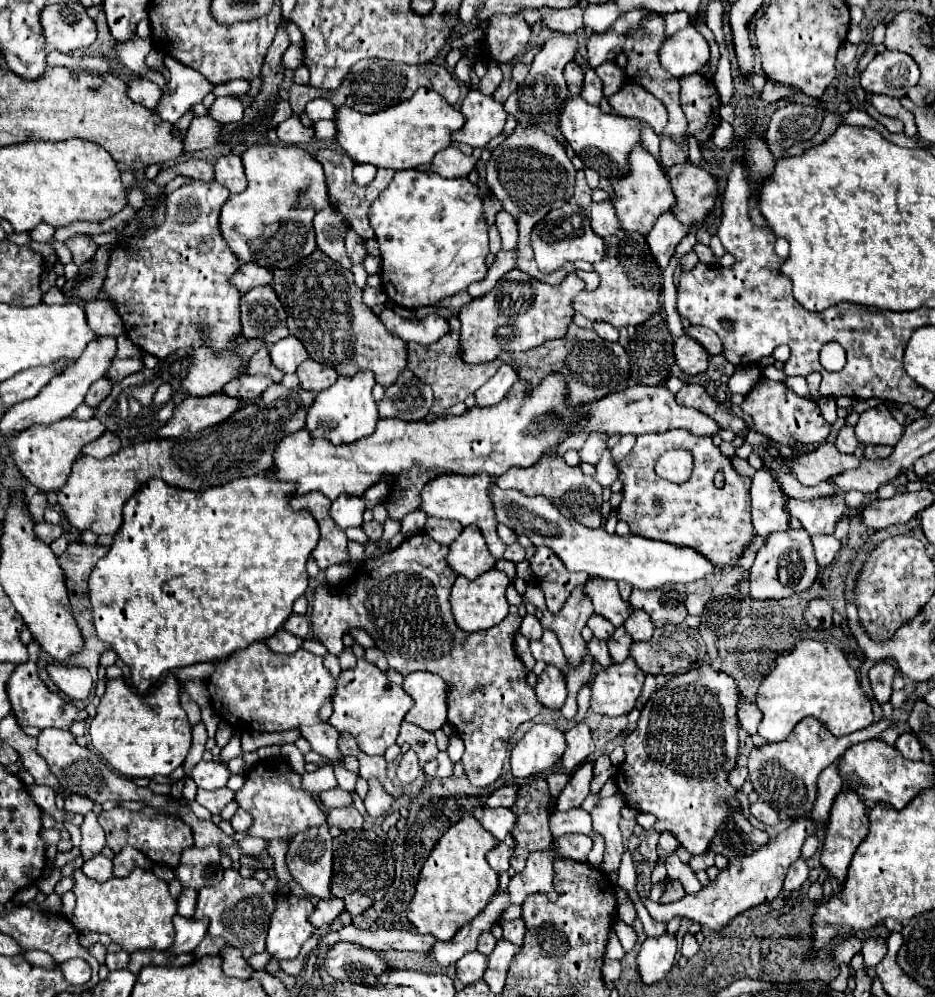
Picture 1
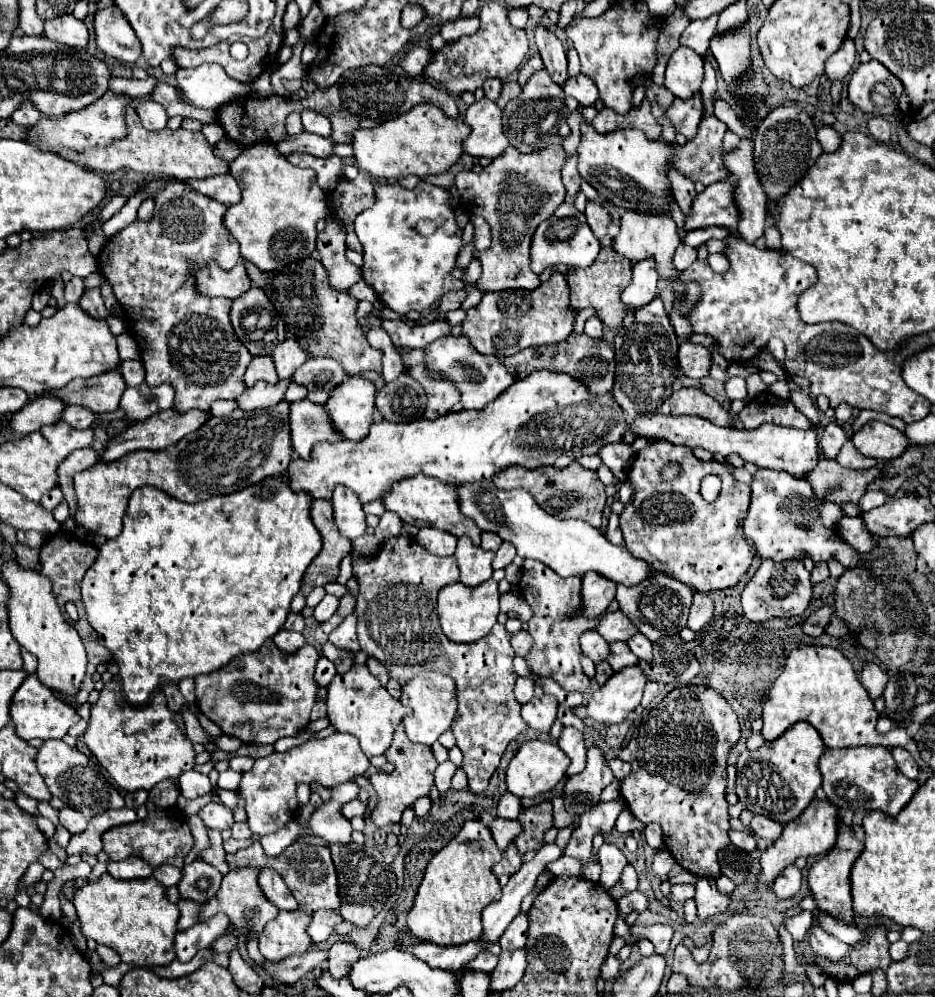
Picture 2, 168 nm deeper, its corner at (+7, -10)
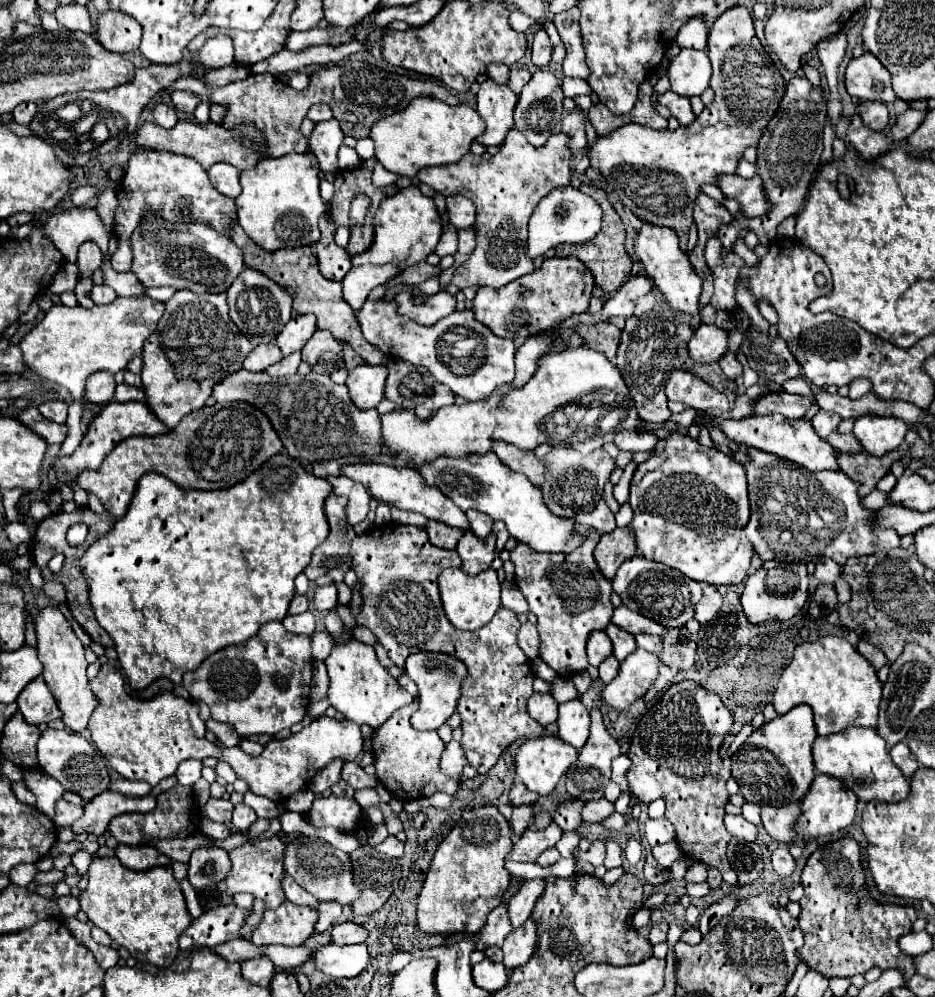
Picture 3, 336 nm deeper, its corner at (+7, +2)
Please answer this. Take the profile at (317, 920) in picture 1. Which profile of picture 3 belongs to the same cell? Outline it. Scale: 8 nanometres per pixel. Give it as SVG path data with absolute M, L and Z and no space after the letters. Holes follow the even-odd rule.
M323 901L323 903L319 903L317 913L319 913L319 919L317 919L315 931L323 933L341 917L341 905L335 901Z

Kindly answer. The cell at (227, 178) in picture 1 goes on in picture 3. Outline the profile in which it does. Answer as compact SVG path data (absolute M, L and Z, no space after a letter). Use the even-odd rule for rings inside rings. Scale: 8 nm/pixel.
M217 163L207 173L209 173L209 179L211 179L213 187L219 193L223 193L223 195L227 195L231 199L235 199L241 193L239 169L235 169L233 165L229 165L229 163Z

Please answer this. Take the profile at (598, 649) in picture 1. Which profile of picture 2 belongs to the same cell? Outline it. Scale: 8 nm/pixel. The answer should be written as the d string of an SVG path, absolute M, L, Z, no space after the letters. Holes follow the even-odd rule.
M599 661L595 667L597 667L595 681L597 681L599 685L605 685L605 681L609 679L609 675L613 675L613 669L611 669L611 665L609 665L607 661Z

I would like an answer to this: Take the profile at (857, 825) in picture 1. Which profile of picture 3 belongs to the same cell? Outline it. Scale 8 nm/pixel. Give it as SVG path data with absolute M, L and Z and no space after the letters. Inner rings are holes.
M853 837L821 845L809 857L801 883L805 887L805 895L799 901L803 911L797 921L805 937L801 959L809 969L815 969L829 979L863 975L871 967L903 969L907 977L915 973L913 959L897 947L897 939L911 931L917 913L913 907L893 903L883 905L871 899L861 865L861 847Z

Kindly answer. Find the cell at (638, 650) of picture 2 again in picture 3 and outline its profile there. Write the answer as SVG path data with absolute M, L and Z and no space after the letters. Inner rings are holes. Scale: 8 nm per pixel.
M637 633L635 635L635 641L637 641L637 647L645 649L645 651L651 651L655 655L661 653L661 637L657 635L647 635L647 633Z

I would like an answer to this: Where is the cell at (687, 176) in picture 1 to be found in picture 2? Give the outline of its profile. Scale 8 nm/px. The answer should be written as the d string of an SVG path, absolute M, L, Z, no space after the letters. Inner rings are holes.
M719 181L709 187L705 187L703 193L699 193L693 199L691 215L687 215L685 229L701 229L701 227L727 227L735 231L739 223L739 209L735 203L735 185L729 181Z

